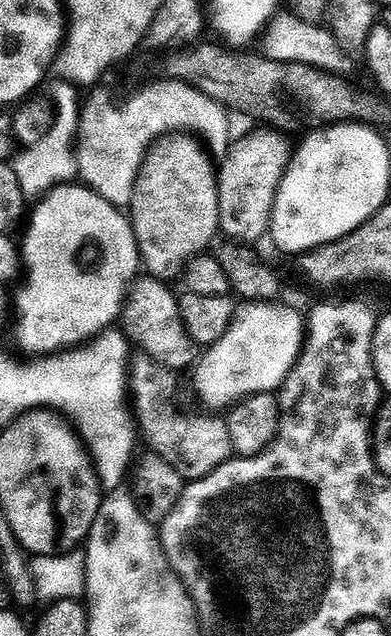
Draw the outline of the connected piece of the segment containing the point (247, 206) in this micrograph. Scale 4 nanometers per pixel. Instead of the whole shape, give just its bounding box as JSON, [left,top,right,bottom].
[217,131,293,245]

